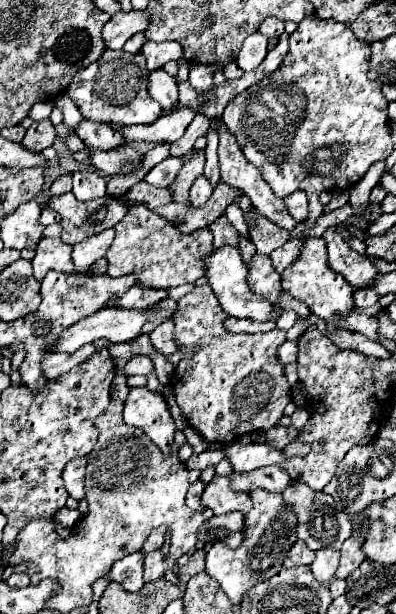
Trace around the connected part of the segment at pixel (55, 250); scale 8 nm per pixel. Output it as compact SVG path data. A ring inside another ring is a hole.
M42 237L36 247L36 255L32 259L32 269L34 269L36 281L42 281L48 271L72 273L74 267L72 267L70 253L72 253L72 247L62 243L60 239Z

